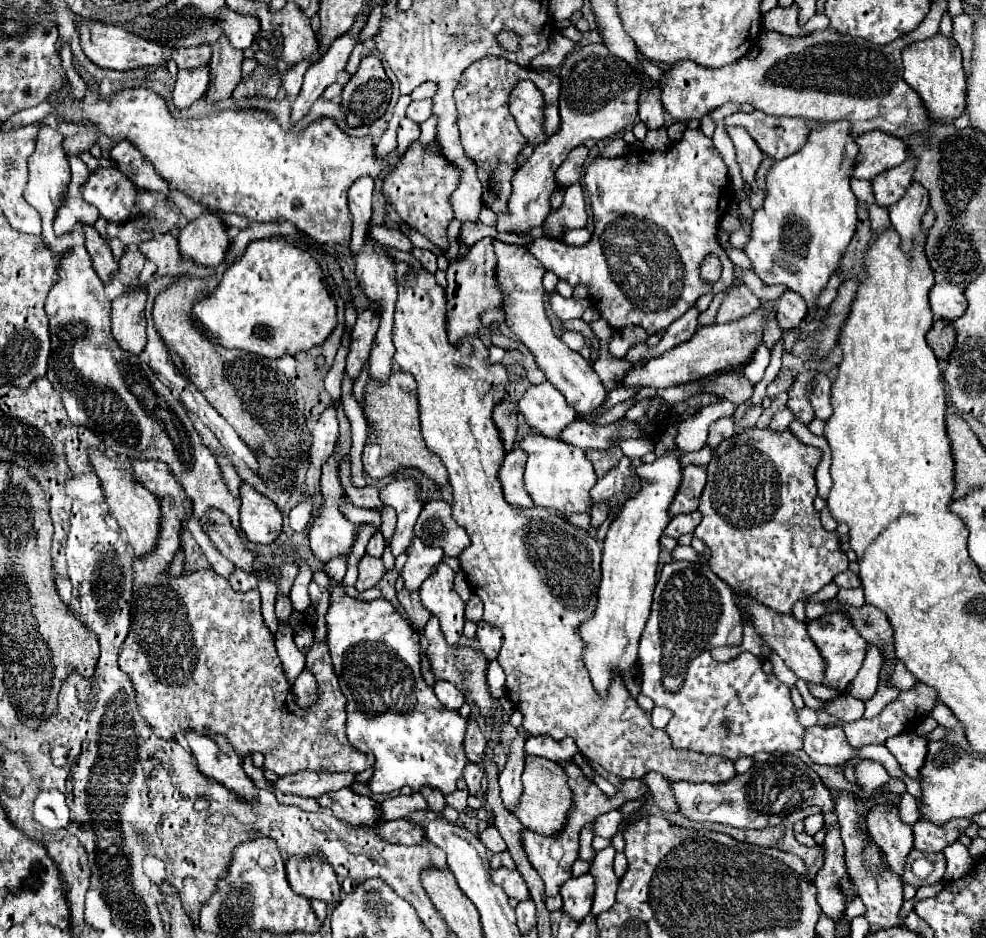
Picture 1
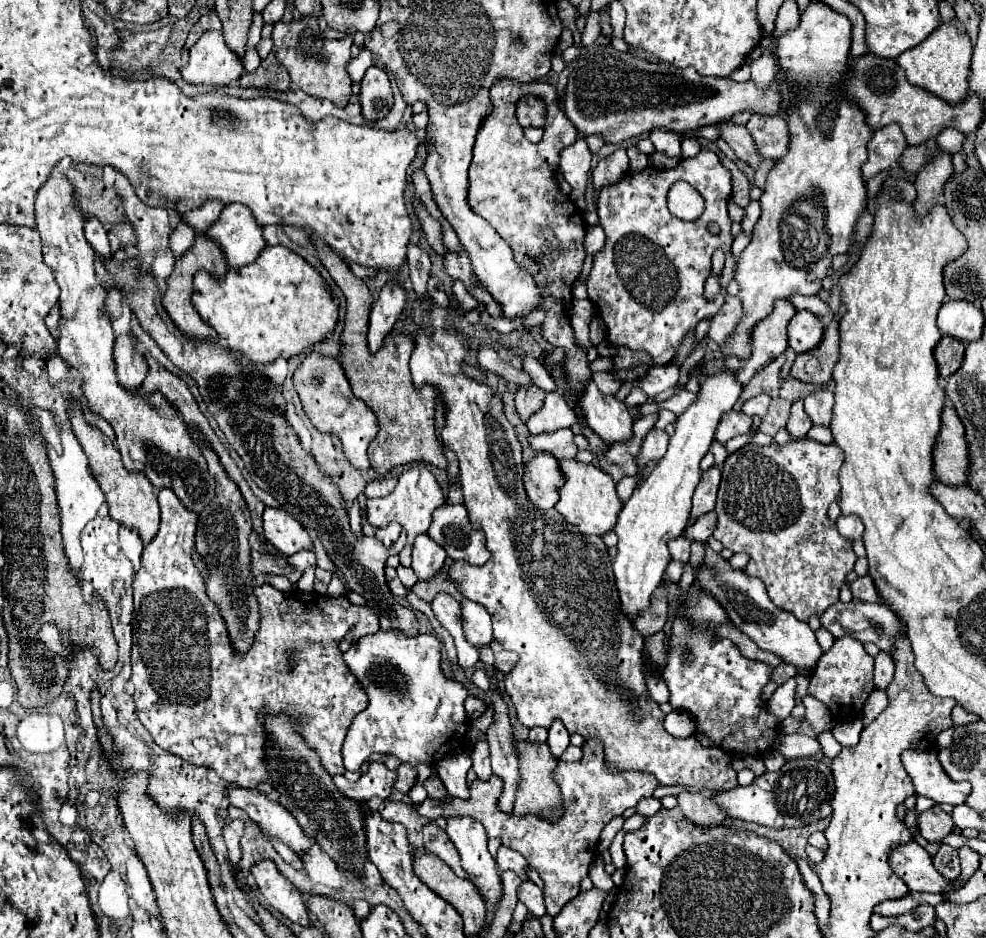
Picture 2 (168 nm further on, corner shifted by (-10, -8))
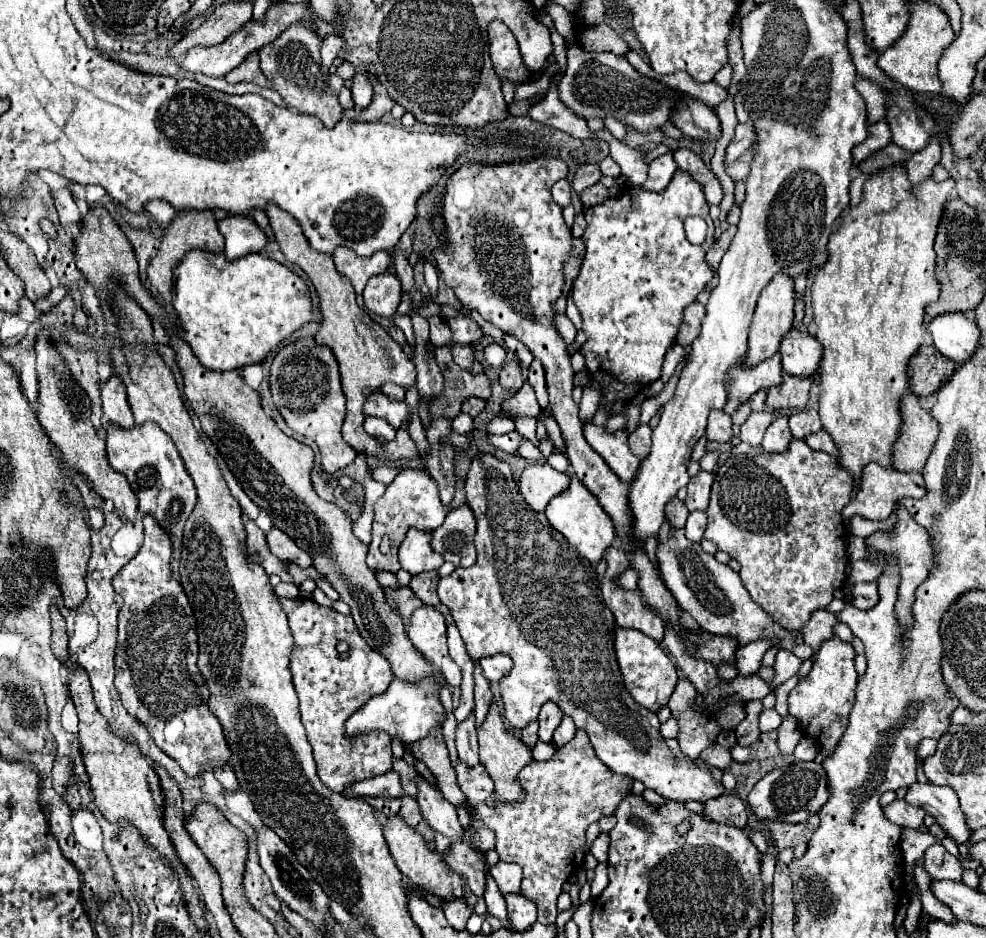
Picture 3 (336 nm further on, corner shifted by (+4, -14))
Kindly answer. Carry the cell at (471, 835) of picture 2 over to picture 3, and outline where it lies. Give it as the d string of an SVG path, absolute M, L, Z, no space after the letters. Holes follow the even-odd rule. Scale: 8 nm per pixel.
M420 777L420 791L416 795L416 801L420 805L424 821L434 831L438 831L440 835L448 837L450 841L458 841L460 839L464 829L462 829L462 825L458 821L458 813L456 813L454 805L450 805L444 799L444 795L422 777Z

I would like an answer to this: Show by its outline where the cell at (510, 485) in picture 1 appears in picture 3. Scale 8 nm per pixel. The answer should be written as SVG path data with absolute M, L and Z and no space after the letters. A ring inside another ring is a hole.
M544 463L544 465L528 465L522 471L518 489L534 511L544 511L548 501L554 495L562 493L568 487L568 483L570 477L566 473L560 473Z

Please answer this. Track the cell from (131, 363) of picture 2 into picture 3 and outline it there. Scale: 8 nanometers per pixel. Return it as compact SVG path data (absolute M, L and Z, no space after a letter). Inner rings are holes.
M112 375L106 381L100 381L100 397L102 397L102 411L110 421L122 427L134 425L134 417L126 395L126 385L118 375Z

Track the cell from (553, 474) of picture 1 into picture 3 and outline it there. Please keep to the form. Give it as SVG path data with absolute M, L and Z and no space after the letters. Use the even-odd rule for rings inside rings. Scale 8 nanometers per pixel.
M570 475L570 487L548 503L546 517L552 523L552 527L556 527L556 531L560 531L568 539L568 543L572 543L580 551L580 555L592 561L592 565L596 565L604 557L604 551L612 545L616 535L612 519L576 475Z

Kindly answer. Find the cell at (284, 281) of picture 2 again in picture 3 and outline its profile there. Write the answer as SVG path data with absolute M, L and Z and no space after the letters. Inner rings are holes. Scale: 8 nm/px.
M190 251L184 255L174 273L176 285L172 305L184 333L182 337L190 343L200 363L214 371L230 371L262 363L266 355L284 341L284 337L290 337L296 329L308 325L314 315L306 281L298 273L290 271L286 265L262 257L260 253L246 255L238 261L226 261L224 255Z

